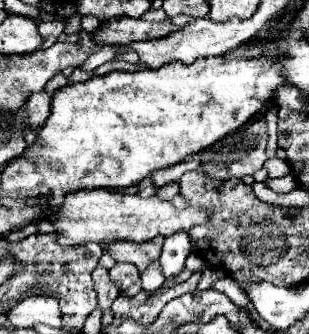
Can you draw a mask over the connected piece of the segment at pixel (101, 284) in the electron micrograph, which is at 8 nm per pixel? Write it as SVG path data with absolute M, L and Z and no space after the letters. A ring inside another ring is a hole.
M98 266L94 272L92 272L92 278L94 278L94 290L98 294L98 304L102 310L110 308L112 302L118 298L118 288L110 282L110 276L108 276L108 270Z

